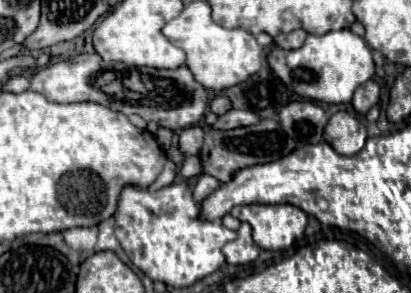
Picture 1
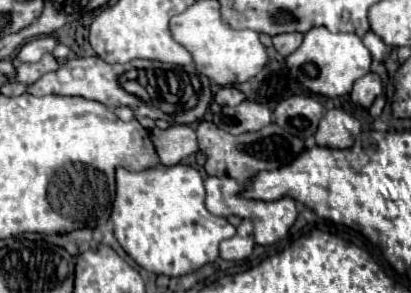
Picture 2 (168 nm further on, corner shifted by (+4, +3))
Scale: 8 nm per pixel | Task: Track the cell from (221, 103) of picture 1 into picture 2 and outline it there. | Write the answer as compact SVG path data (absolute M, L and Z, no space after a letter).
M225 86L225 88L221 88L221 90L215 94L215 102L217 102L219 106L237 106L237 104L243 102L243 100L245 100L245 96L243 96L239 90L231 88L231 86Z

